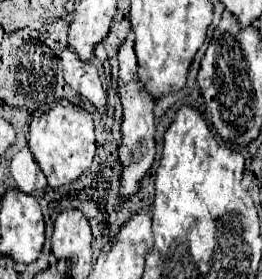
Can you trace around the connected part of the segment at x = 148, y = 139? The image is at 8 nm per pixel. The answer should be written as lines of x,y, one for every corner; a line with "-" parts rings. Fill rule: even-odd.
133,34
127,36
123,46
119,48
119,98
123,106
123,122
121,122
121,134
123,138
119,140
119,162
121,162
121,188
119,196
125,200
131,194
135,194
141,186
143,176
151,170
153,160
155,160
155,122
153,122
153,106
155,100
149,98
149,94
143,92
141,82
137,80
137,58
133,50

